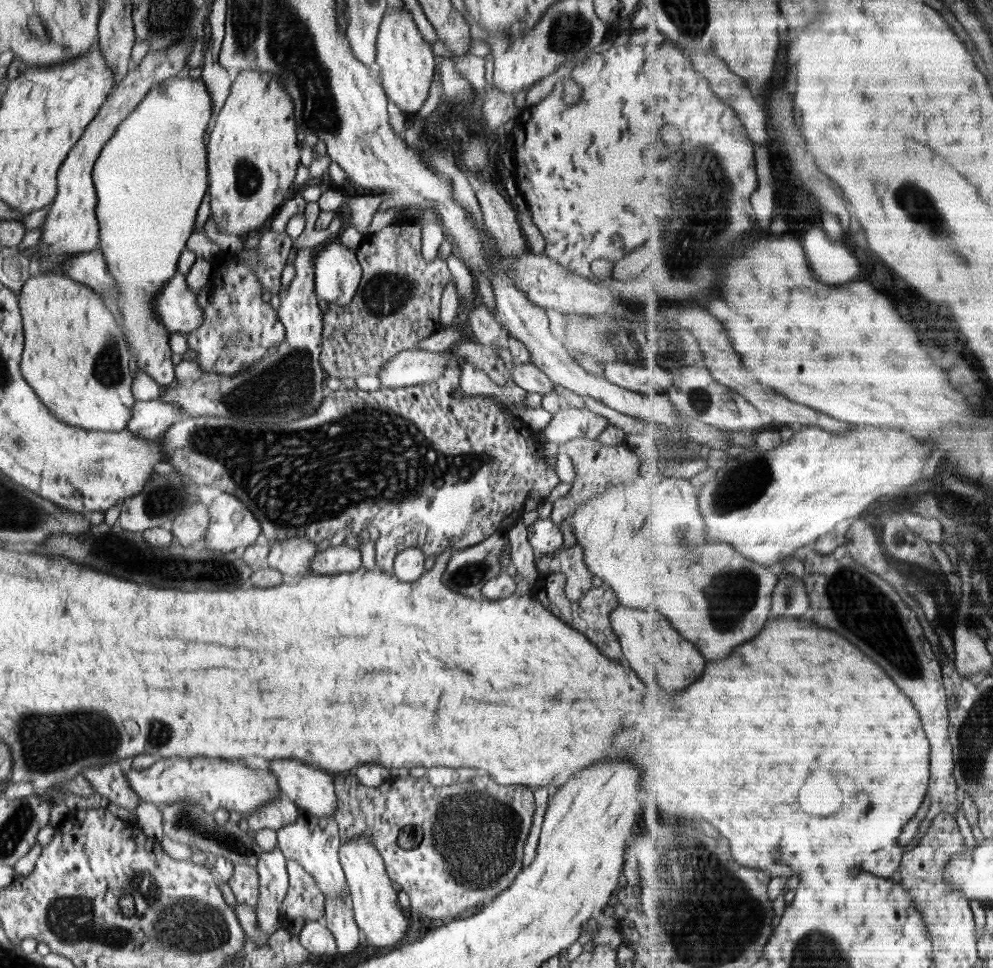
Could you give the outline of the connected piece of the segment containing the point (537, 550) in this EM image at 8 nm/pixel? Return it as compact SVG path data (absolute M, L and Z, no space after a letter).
M538 517L535 522L527 526L527 537L536 559L547 555L548 552L557 552L563 546L560 525L550 518Z

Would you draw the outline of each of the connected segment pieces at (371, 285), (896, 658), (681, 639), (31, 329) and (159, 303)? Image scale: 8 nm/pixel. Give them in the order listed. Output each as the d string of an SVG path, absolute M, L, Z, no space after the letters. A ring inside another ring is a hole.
M406 217L403 221L392 222L387 227L383 227L380 231L374 234L366 234L363 237L361 245L355 252L357 259L361 264L363 275L357 288L356 294L352 299L352 302L348 306L339 306L333 302L327 302L329 309L327 313L323 312L323 331L322 331L322 350L319 356L321 367L324 369L326 376L332 376L332 378L358 378L358 376L366 376L367 374L379 376L381 368L399 352L404 350L418 349L419 342L428 338L431 334L438 331L440 327L440 298L442 298L442 290L450 280L453 280L450 271L446 265L444 259L436 257L432 262L428 262L421 253L421 228L414 222L414 218Z
M813 545L802 547L796 556L787 562L788 573L798 574L804 580L810 593L816 622L838 630L858 644L866 654L876 658L916 702L926 732L933 744L932 782L929 792L930 811L920 826L918 841L931 831L935 818L944 811L958 816L960 812L960 785L956 776L955 744L951 735L951 707L945 672L934 652L932 642L924 632L920 614L910 608L904 596L880 573L860 563L850 552L848 545L841 546L834 554L822 554ZM878 600L878 618L876 618Z
M618 606L610 613L609 617L611 627L620 638L624 658L628 658L632 670L640 676L640 680L644 680L644 682L662 682L670 692L680 692L680 690L692 686L694 682L698 682L704 676L704 672L706 672L706 668L710 663L706 658L706 654L692 640L688 640L680 629L677 629L674 621L664 612L646 612L646 610L634 610L634 608Z
M46 273L39 277L30 277L22 287L22 290L17 295L19 307L22 315L23 331L24 331L24 354L22 354L22 376L24 380L28 380L28 384L34 388L34 392L38 394L38 398L50 409L52 416L56 420L64 422L76 428L84 430L91 429L92 431L113 431L121 432L126 429L128 422L132 420L132 405L135 403L135 398L132 396L131 384L133 381L132 374L130 374L130 353L129 344L125 339L123 330L120 330L120 325L116 324L114 314L108 310L104 305L101 295L98 295L90 287L87 287L81 282L72 280L70 277L63 273Z
M176 274L162 286L153 300L153 310L159 321L169 332L182 332L184 335L196 330L203 323L203 308L198 307L196 292L189 289L185 275Z

